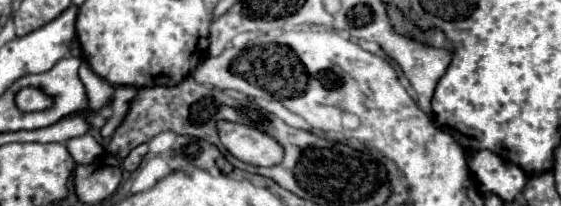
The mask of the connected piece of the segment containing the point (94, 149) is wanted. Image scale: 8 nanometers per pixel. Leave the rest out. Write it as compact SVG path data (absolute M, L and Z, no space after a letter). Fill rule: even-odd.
M90 133L68 139L68 141L66 141L66 149L68 149L68 153L72 155L74 163L82 163L82 165L92 163L98 155L104 153L104 149L98 145L98 141L96 141Z

